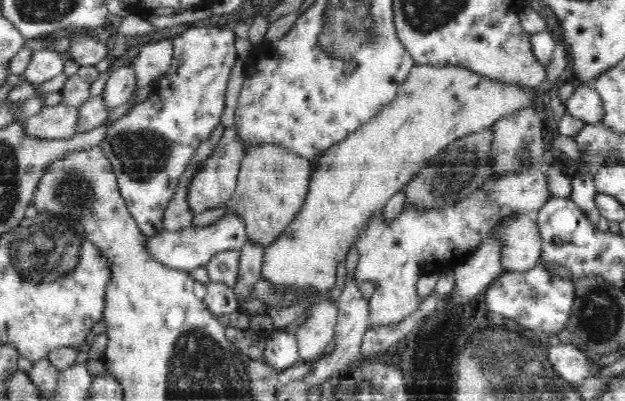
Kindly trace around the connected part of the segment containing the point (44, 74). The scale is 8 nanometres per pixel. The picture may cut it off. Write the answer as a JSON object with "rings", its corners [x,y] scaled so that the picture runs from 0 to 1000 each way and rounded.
{"rings":[[[85,125],[53,127],[46,147],[37,185],[45,204],[56,209],[83,200],[86,190],[99,185],[106,152],[98,130]]]}

